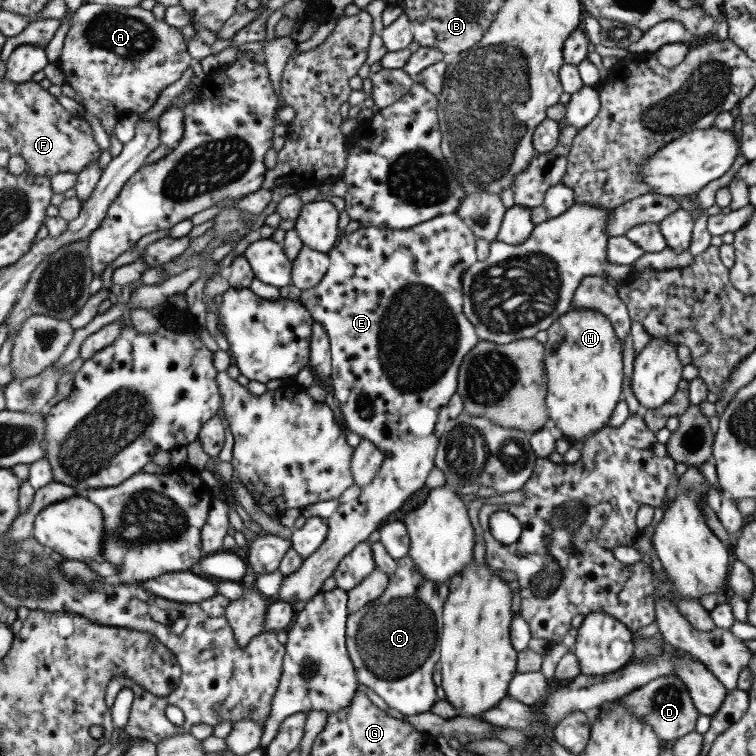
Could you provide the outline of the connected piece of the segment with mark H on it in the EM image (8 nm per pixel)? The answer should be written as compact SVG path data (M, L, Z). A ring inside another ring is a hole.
M570 308L546 330L543 369L548 418L571 447L582 445L589 434L605 426L621 400L622 352L611 323L599 311ZM563 330L563 336L557 334Z

